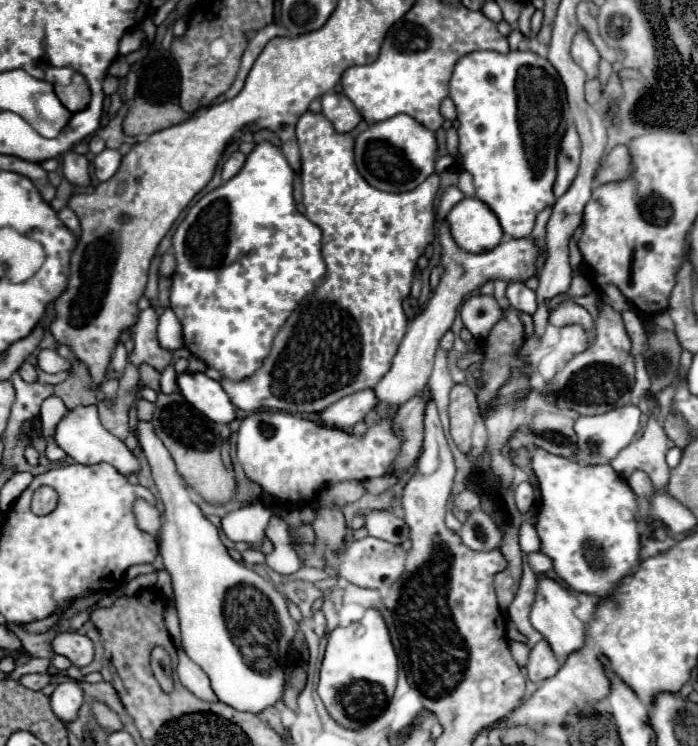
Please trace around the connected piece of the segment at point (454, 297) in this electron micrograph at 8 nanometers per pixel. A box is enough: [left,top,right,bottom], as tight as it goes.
[374,222,538,410]

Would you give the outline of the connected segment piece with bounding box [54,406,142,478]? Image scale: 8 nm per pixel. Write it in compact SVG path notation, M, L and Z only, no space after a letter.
M80 406L76 410L72 410L70 414L66 414L60 424L56 426L56 444L70 456L74 458L78 464L100 464L100 462L106 462L106 464L112 464L122 476L130 476L130 474L138 474L142 464L140 464L140 458L130 452L122 440L118 440L116 436L112 436L98 420L98 410L96 406Z

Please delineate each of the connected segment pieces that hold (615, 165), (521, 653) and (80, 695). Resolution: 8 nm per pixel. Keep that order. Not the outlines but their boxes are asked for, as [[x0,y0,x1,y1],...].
[[596,146,632,184],[510,642,530,666],[50,680,84,722]]

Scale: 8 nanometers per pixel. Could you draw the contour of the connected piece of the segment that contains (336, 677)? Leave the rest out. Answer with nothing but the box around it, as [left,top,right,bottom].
[318,608,398,730]

